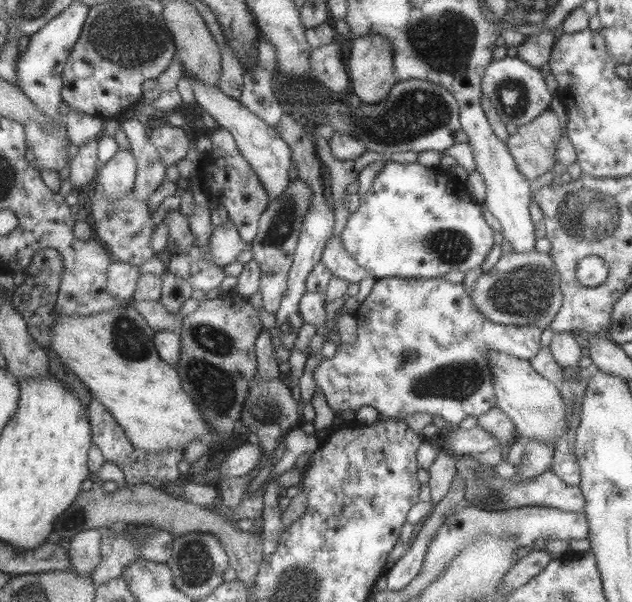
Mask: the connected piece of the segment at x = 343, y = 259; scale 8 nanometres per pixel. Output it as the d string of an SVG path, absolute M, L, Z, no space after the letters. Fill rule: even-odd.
M335 235L328 242L323 251L322 261L331 270L334 277L350 282L352 289L366 275L366 270L361 268L347 251L344 251L339 235Z

